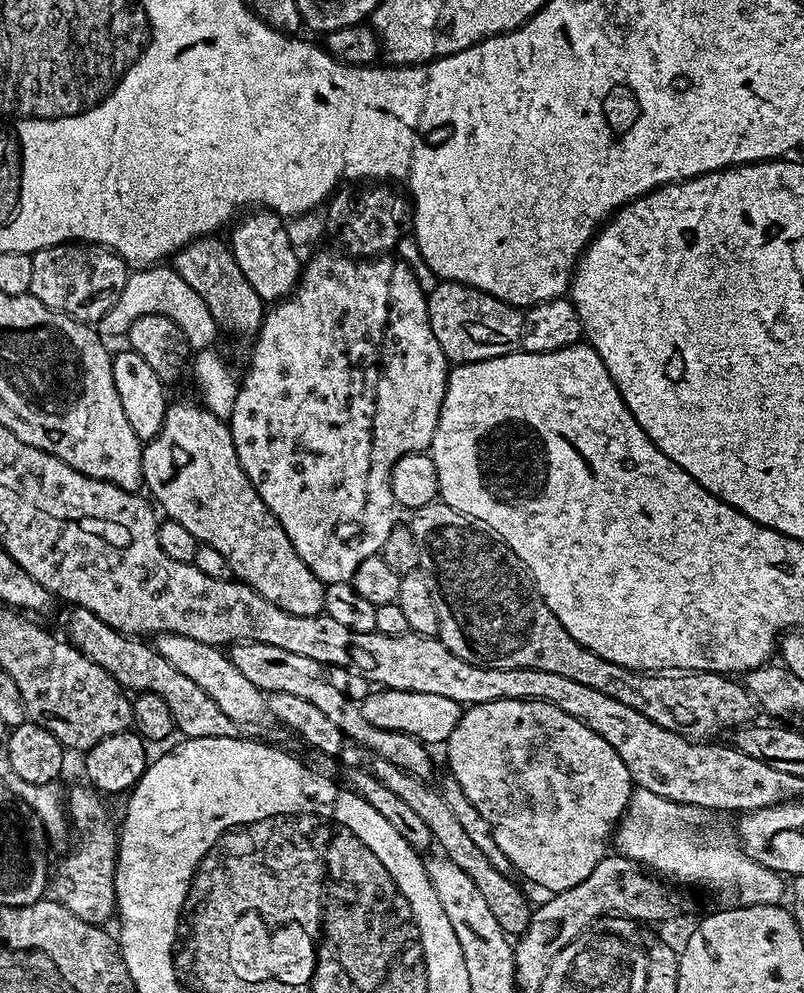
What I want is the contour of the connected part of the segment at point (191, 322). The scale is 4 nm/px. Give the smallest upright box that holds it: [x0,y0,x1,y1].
[94,264,220,352]

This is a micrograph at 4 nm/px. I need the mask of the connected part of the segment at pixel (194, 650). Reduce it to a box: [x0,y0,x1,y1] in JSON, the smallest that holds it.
[154,633,268,726]

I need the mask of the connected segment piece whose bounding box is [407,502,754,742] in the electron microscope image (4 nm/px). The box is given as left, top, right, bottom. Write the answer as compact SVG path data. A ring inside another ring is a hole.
M433 502L415 509L412 520L407 521L414 534L420 559L419 571L428 575L430 590L434 594L434 610L438 610L438 639L458 658L471 664L481 664L484 668L533 668L551 670L574 678L593 690L602 690L618 702L626 702L630 710L646 714L650 722L658 722L674 734L682 734L688 740L708 742L720 731L731 730L749 719L748 711L754 708L754 701L748 695L743 683L735 684L735 679L718 672L676 672L675 674L649 674L635 668L623 668L614 662L606 662L598 654L586 650L558 622L556 615L546 606L544 599L536 593L533 584L518 554L506 546L506 542L495 536L486 525L454 510L443 502Z

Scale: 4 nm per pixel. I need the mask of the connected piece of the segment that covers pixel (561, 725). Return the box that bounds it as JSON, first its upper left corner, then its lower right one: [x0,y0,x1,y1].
[446,700,634,894]

